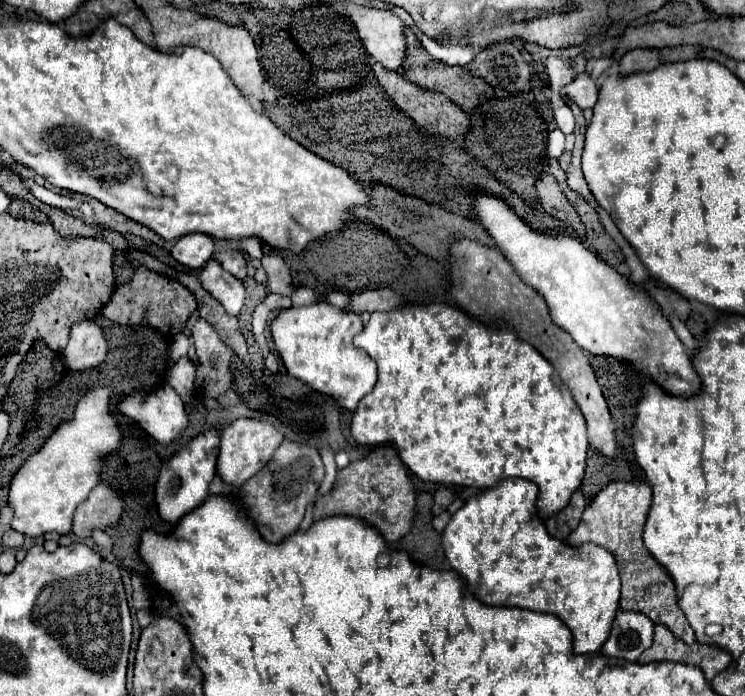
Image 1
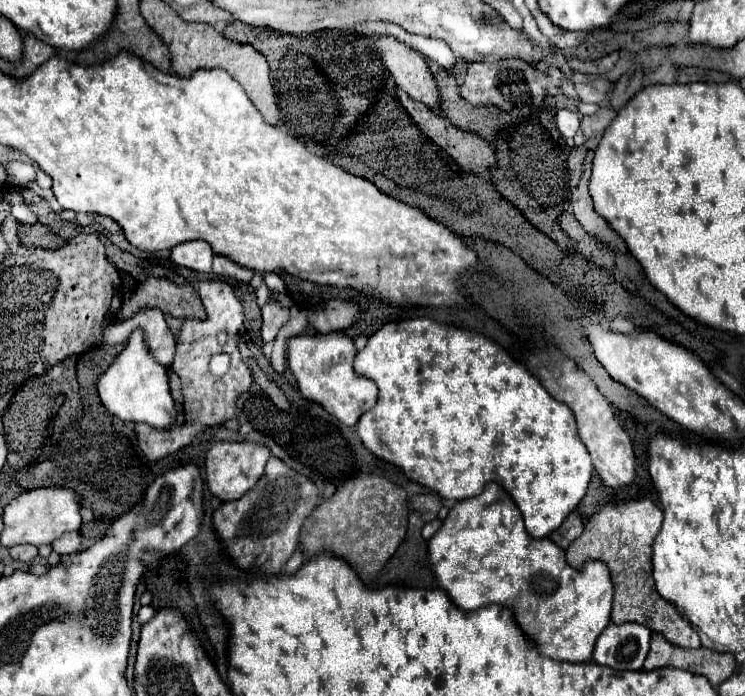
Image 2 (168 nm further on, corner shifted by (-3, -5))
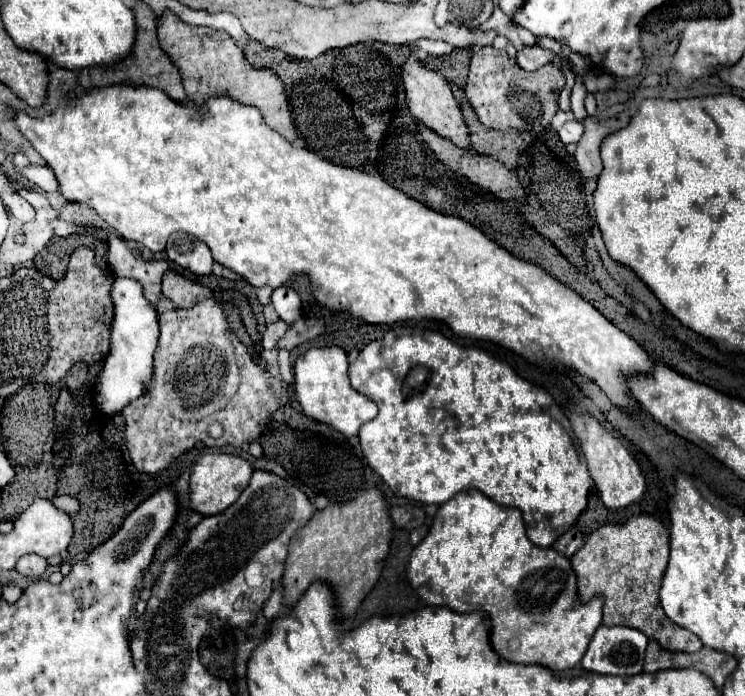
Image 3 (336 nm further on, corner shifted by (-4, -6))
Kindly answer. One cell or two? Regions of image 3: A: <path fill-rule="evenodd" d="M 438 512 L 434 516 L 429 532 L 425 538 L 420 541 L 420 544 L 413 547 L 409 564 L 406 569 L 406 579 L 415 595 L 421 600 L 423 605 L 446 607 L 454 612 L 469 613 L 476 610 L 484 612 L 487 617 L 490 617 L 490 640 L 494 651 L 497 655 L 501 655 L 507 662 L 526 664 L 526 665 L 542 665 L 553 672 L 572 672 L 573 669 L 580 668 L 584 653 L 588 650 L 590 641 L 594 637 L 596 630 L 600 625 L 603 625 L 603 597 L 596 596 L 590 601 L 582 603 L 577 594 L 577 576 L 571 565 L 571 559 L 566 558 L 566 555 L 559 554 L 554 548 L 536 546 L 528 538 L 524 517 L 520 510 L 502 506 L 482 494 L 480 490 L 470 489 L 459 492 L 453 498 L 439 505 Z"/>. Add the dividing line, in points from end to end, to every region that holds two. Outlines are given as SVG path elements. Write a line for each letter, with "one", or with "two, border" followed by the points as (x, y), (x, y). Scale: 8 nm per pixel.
A: one

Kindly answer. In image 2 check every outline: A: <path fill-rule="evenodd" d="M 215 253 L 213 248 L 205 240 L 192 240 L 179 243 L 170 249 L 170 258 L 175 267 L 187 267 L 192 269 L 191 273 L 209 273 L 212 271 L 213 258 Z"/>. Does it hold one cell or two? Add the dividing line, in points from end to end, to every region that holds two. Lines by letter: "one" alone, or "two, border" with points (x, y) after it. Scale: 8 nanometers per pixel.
A: one

